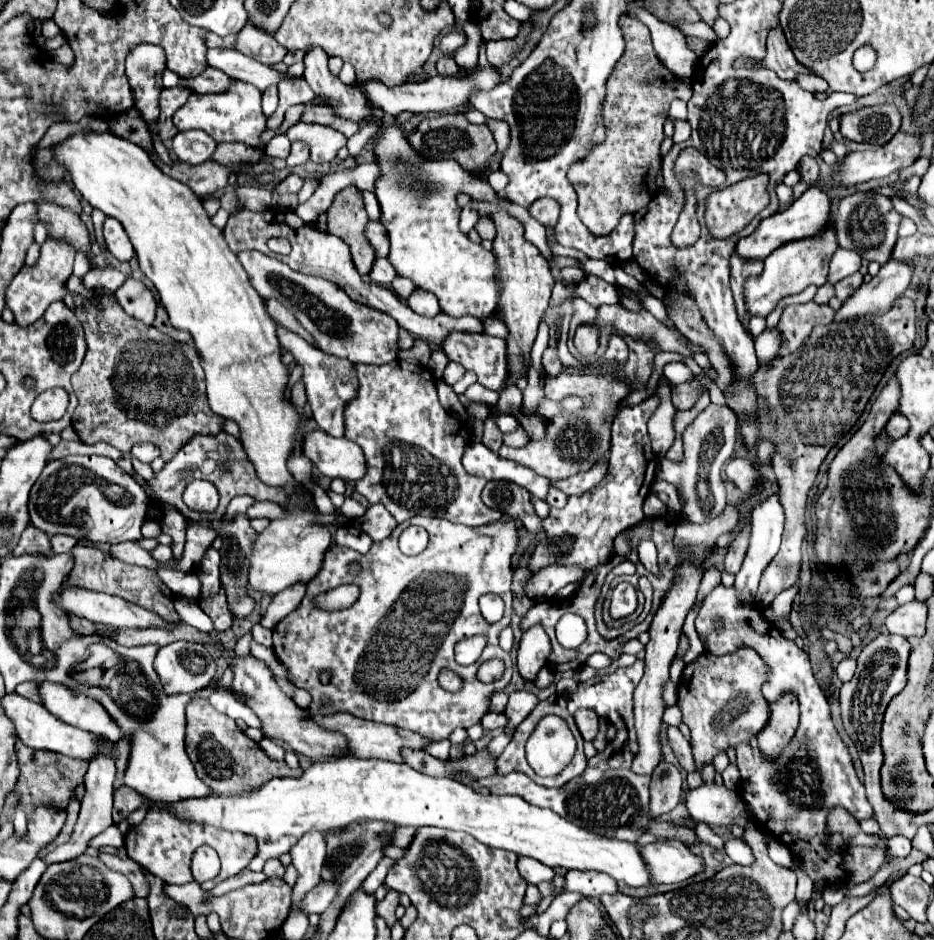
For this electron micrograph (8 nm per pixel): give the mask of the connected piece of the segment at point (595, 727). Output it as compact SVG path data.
M580 709L574 715L574 721L576 721L576 727L578 727L580 735L584 737L584 741L592 741L600 731L600 717L590 709Z

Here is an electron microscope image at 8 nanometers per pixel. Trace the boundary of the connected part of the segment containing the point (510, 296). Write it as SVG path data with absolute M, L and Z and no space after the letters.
M482 201L478 205L480 217L490 217L496 225L496 239L494 239L494 253L502 271L502 295L500 295L500 307L504 313L504 323L510 331L506 343L510 347L510 385L518 381L520 373L530 369L530 347L536 339L538 325L542 311L546 311L550 293L554 287L554 279L548 267L548 261L540 255L540 251L524 237L524 225L512 217L506 209L500 209L488 201Z

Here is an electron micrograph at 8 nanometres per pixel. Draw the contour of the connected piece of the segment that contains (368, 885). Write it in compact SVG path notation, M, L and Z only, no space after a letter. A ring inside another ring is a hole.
M384 857L382 859L382 863L368 875L368 879L362 883L362 889L366 889L368 893L374 893L382 883L384 883L384 879L386 879L386 873L394 867L394 859L390 859L390 857Z

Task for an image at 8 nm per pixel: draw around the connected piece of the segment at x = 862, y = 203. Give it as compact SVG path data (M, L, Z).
M856 191L848 197L840 197L836 211L838 245L844 249L858 251L866 261L876 261L884 265L892 259L890 255L896 245L896 231L900 221L902 215L894 209L892 201L876 191Z

